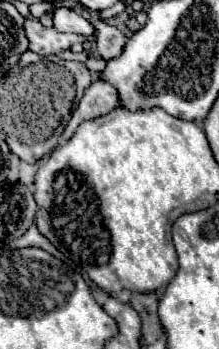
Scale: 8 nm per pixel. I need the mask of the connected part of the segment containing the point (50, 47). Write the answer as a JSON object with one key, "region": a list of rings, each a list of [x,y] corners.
{"region":[[[25,18],[25,34],[29,40],[29,50],[41,56],[59,54],[65,48],[71,48],[71,34],[61,34],[55,28],[43,26],[37,18]]]}

